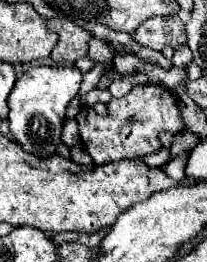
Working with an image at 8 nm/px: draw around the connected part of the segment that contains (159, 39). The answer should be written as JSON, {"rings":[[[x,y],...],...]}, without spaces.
{"rings":[[[155,16],[149,18],[147,22],[143,22],[135,32],[133,38],[143,44],[149,46],[153,50],[163,50],[165,46],[171,46],[173,50],[179,46],[187,44],[187,32],[185,32],[185,24],[179,16]]]}

